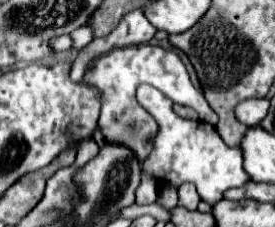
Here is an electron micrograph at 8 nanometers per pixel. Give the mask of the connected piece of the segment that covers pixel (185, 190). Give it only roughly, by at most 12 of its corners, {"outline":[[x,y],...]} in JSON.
{"outline":[[193,184],[179,186],[179,204],[197,210],[199,194]]}

